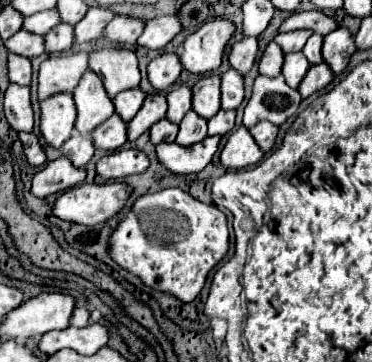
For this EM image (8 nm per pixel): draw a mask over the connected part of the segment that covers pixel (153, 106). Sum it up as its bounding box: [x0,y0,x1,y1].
[128,93,166,141]

